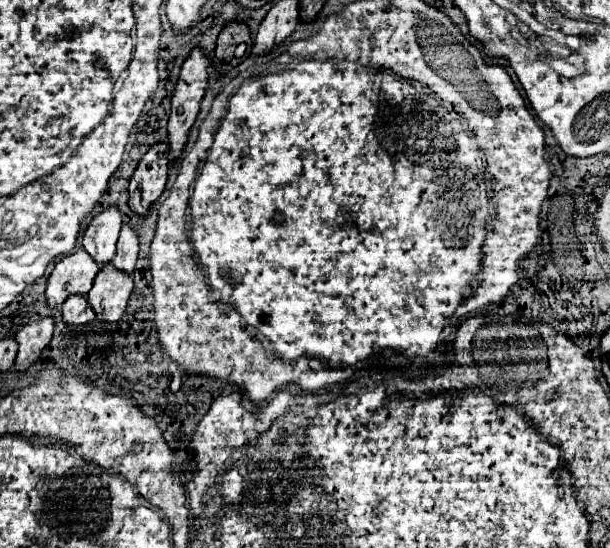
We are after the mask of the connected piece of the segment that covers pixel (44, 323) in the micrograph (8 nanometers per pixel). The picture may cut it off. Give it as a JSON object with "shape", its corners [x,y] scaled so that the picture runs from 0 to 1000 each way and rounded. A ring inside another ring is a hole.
{"shape":[[[75,575],[75,578],[66,578],[62,586],[43,589],[26,608],[26,622],[33,630],[30,651],[26,651],[26,673],[30,677],[39,677],[49,662],[56,662],[62,655],[69,637],[82,626],[85,604],[89,604],[89,578]]]}

